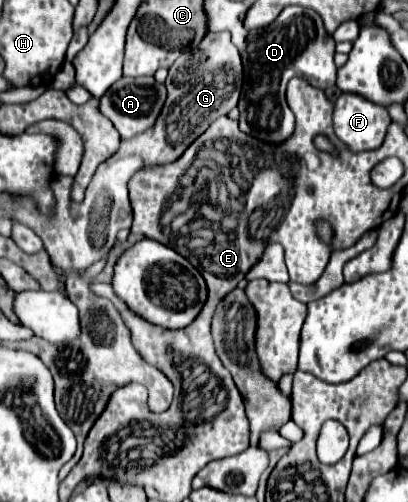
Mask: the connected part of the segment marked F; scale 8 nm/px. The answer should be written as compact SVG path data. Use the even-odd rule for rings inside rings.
M341 93L335 101L335 135L353 151L377 149L387 133L391 118L387 110L361 95Z

